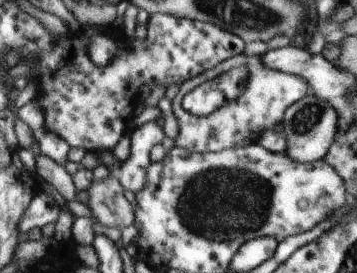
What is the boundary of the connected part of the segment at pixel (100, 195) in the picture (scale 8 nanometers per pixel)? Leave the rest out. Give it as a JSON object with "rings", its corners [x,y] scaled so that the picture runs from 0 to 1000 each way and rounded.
{"rings":[[[308,641],[289,659],[269,656],[249,692],[244,751],[283,824],[347,846],[384,817],[378,758],[353,729],[347,689],[325,645]]]}

